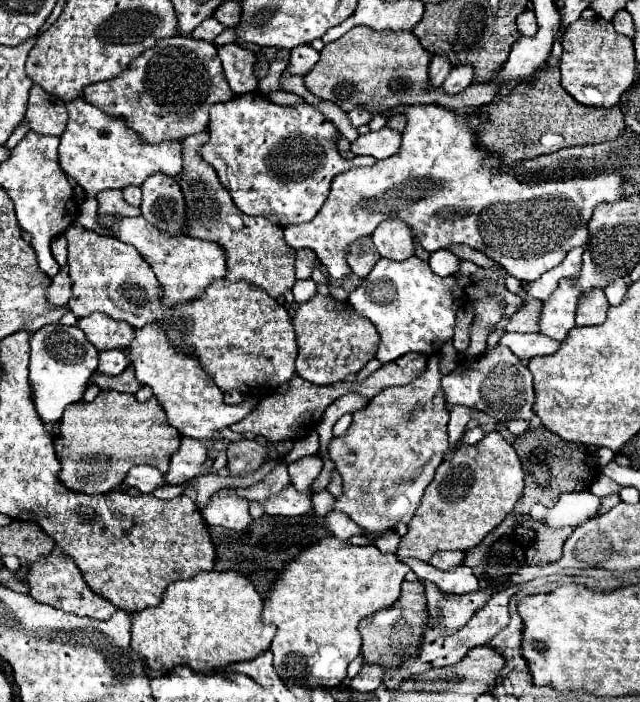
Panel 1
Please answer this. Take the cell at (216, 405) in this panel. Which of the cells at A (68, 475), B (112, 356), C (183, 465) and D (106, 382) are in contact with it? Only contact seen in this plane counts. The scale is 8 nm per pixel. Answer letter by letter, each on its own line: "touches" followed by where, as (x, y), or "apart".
A: touches (165, 416)
B: touches (129, 358)
C: touches (194, 438)
D: touches (135, 375)

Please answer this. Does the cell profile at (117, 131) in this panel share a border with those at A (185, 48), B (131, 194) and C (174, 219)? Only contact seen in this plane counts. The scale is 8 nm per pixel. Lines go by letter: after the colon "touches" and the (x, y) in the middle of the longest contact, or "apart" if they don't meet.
A: touches (126, 124)
B: touches (131, 185)
C: touches (158, 172)

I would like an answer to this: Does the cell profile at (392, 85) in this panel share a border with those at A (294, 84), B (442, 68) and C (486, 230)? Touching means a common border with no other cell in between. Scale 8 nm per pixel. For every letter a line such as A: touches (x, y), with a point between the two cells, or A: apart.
A: touches (304, 83)
B: touches (428, 76)
C: touches (424, 104)

